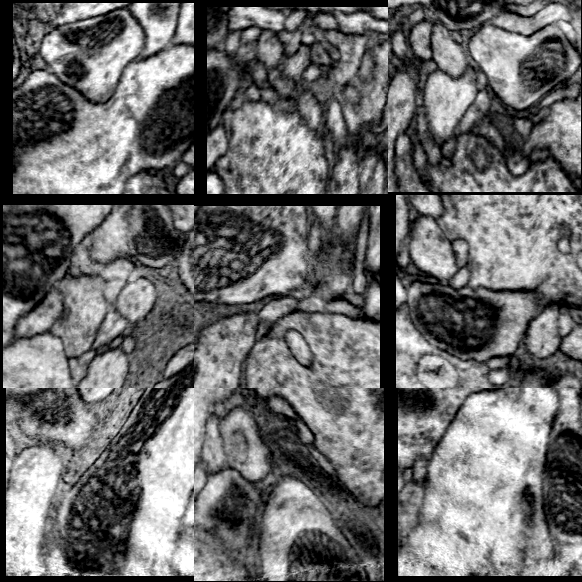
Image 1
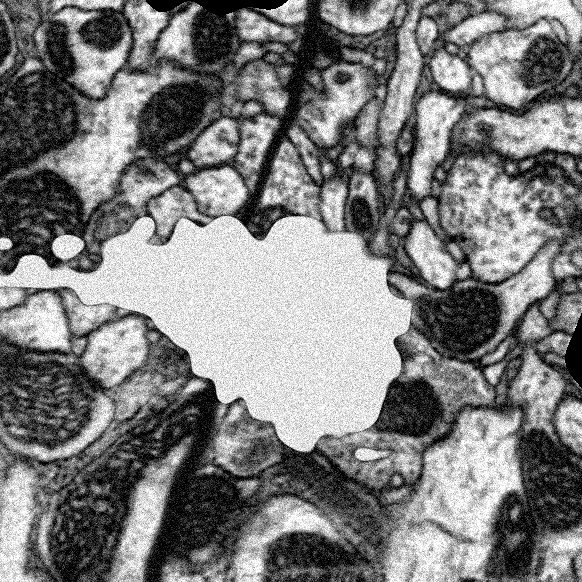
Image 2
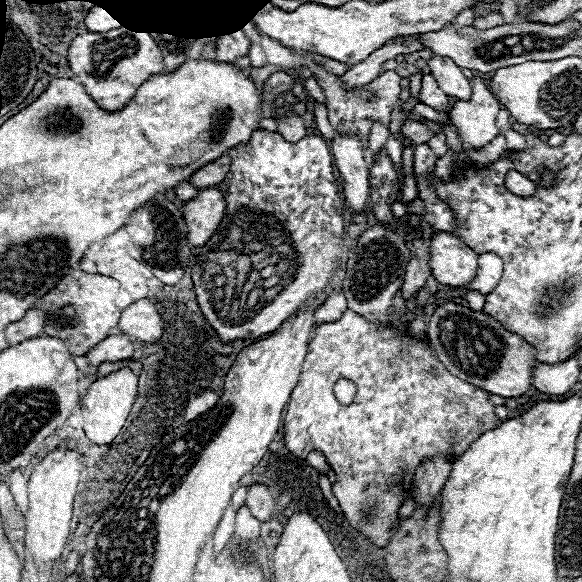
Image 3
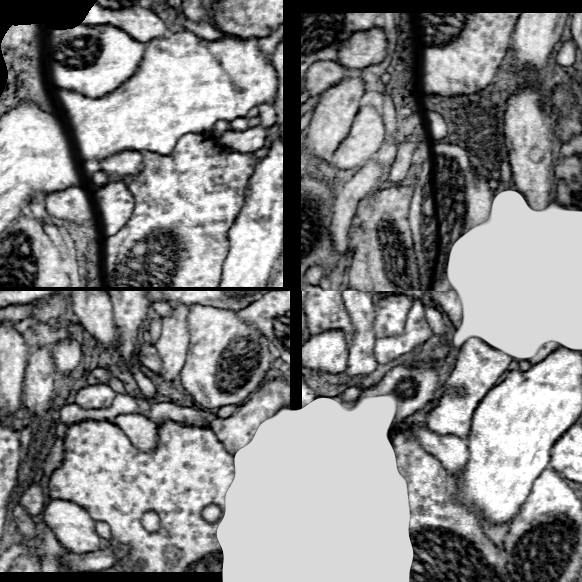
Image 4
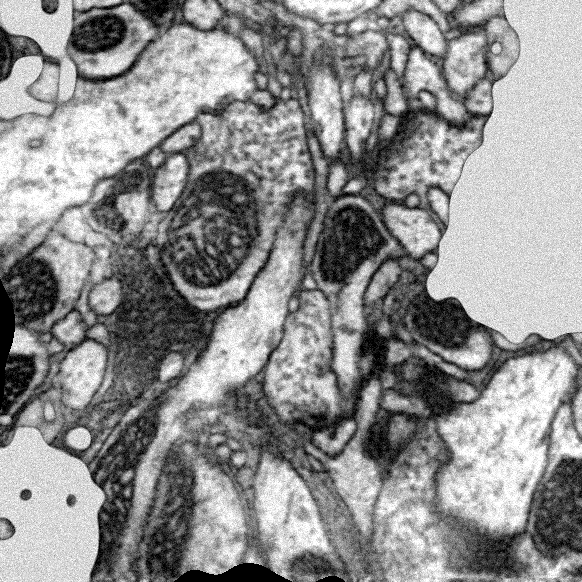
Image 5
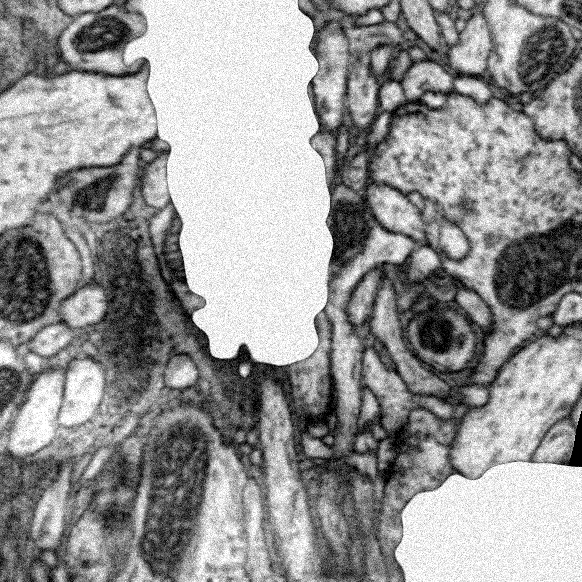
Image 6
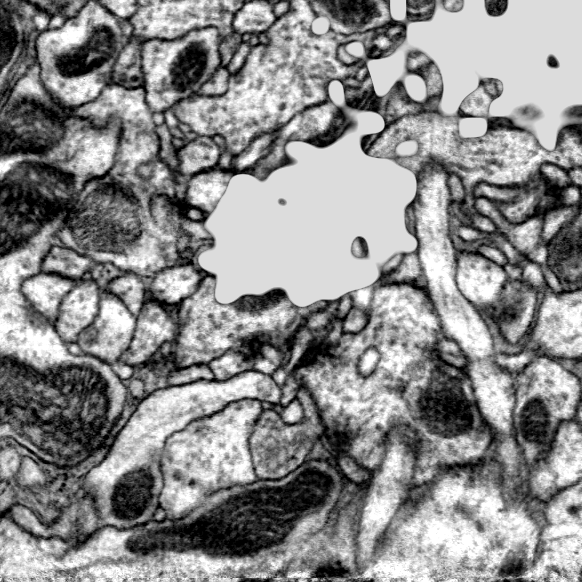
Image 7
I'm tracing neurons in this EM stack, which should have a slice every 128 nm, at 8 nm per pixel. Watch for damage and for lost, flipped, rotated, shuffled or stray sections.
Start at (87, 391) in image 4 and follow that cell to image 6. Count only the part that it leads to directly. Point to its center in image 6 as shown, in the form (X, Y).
(425, 76)

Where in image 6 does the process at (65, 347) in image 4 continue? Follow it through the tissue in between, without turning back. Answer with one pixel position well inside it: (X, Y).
(378, 60)

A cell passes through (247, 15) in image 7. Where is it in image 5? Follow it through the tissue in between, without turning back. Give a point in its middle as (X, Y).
(201, 11)

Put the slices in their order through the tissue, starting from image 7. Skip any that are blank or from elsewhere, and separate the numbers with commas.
7, 2, 1, 3, 5, 6, 4

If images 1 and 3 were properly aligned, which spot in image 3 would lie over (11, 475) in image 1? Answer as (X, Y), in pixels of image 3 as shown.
(24, 515)

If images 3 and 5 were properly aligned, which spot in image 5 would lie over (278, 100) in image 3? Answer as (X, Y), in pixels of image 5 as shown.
(261, 69)

